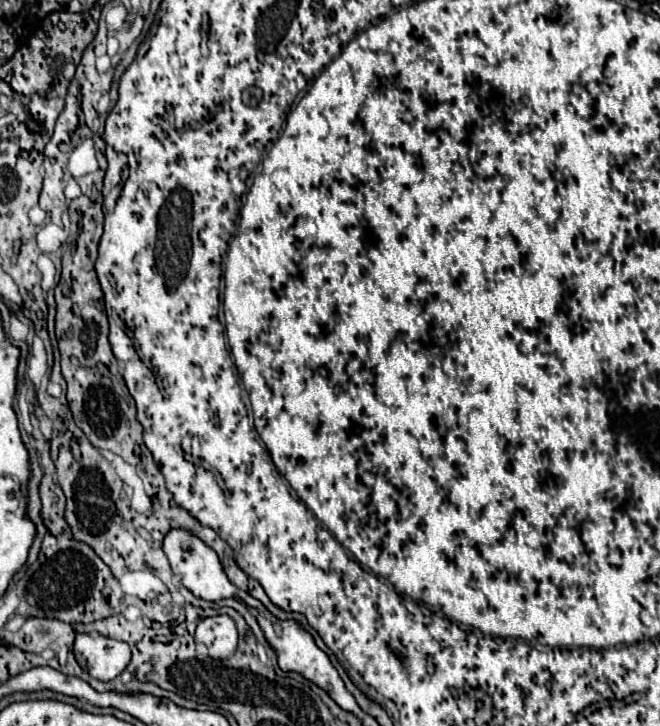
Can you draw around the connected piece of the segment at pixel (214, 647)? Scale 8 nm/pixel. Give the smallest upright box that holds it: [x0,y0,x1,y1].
[195,615,237,661]

